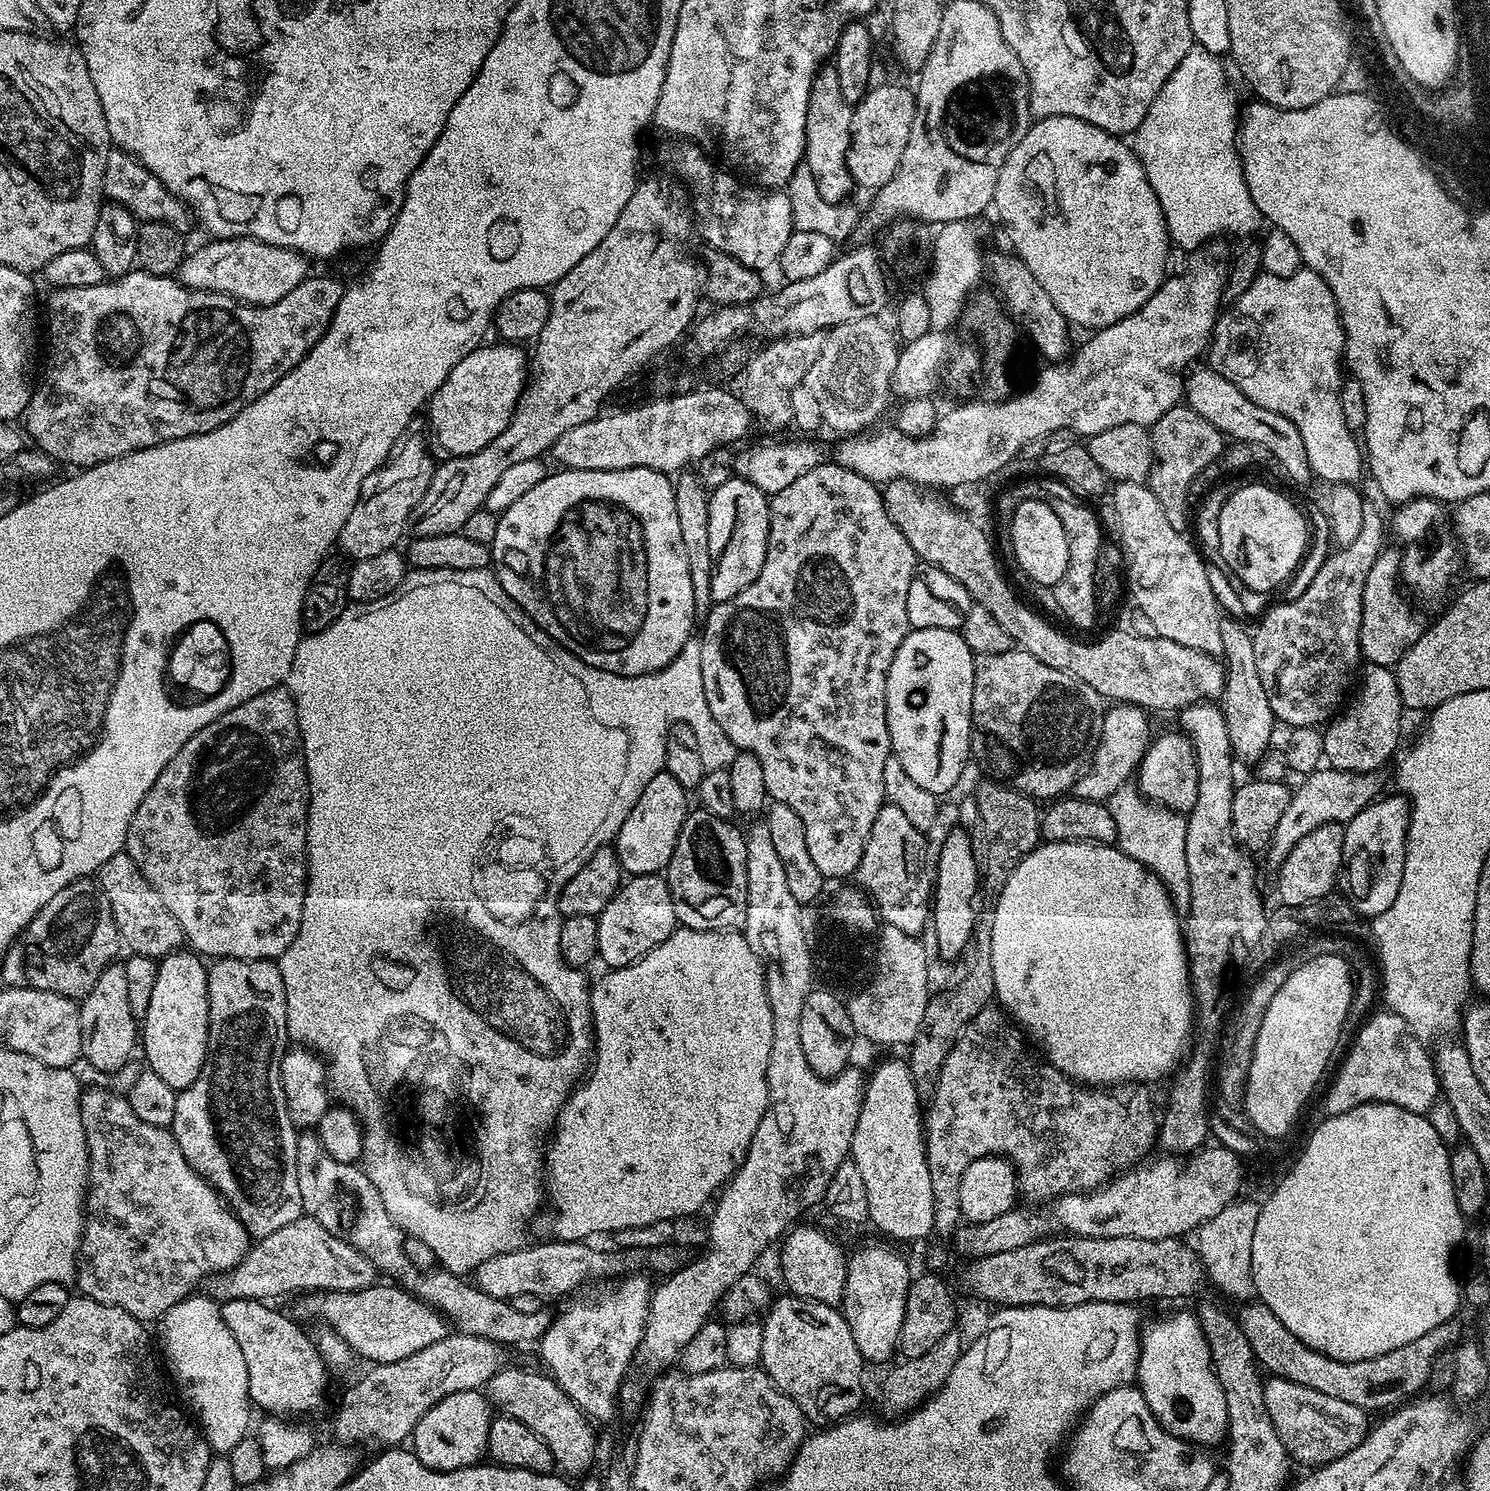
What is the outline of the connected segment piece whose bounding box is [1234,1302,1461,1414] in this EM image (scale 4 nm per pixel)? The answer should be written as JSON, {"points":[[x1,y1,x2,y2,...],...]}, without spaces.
{"points":[[1244,1302,1237,1308,1240,1309,1234,1312,1236,1322,1250,1341,1257,1365,1268,1376,1280,1376,1298,1386,1310,1386,1310,1390,1318,1390,1341,1402,1351,1402,1369,1414,1395,1409,1415,1397,1420,1384,1429,1383,1434,1358,1447,1353,1461,1339,1459,1326,1456,1322,1449,1322,1430,1330,1430,1334,1422,1334,1422,1338,1414,1338,1414,1342,1406,1342,1406,1346,1398,1346,1398,1350,1390,1350,1390,1354,1378,1354,1378,1358,1358,1362,1342,1362,1307,1348,1297,1336,1286,1330,1286,1326,1282,1326,1282,1322,1278,1322,1278,1314,1274,1314,1270,1306]]}

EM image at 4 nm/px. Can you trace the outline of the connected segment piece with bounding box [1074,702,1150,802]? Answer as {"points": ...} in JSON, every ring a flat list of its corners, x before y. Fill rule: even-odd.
{"points":[[1113,703,1104,713,1104,727,1100,740,1092,751,1092,758,1082,775,1076,779,1074,794,1083,800,1107,801,1122,785,1137,775,1144,752,1148,749,1148,720,1145,709,1137,704],[1145,716,1145,717,1144,717]]}

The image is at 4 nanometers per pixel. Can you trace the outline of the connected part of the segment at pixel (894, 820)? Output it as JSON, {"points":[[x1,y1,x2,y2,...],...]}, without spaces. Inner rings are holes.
{"points":[[885,802,878,810,878,818,874,818,874,826,870,830,866,850,862,850,862,862,858,862,855,883,866,893,872,907,876,909,877,917,884,924,902,930,902,934,920,936,930,924,933,894,928,886,933,878,933,869,930,867,930,852,928,856,928,839,925,833,918,830,918,826,912,825,906,819,906,814,902,814,898,806]]}

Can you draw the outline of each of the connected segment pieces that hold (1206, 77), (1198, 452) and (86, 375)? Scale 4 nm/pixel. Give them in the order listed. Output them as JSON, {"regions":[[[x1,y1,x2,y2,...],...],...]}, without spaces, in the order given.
{"regions":[[[1194,46,1186,54,1186,58,1182,58,1182,62,1178,62,1178,66,1174,70,1174,74,1170,74,1170,78,1166,78,1166,82,1162,86,1162,90,1158,90,1158,98,1154,98,1154,102,1150,106,1150,110,1146,110,1146,118,1142,118,1142,122,1136,127,1134,133,1134,155,1142,162,1142,166,1146,170,1146,178,1150,182,1150,186,1154,190,1154,194,1158,198,1158,202,1162,206,1162,214,1164,221,1168,227,1168,238,1173,245,1176,244,1180,248,1185,248,1188,254,1203,249,1209,242,1215,241,1216,236,1248,236,1251,232,1259,233,1261,231,1262,217,1258,206,1254,206,1254,198,1250,198,1250,190,1244,181,1244,171,1240,165,1240,149,1238,147,1238,117,1241,115,1241,105,1236,105,1236,92,1228,85,1228,76,1224,73,1224,68,1220,65,1221,57,1214,52,1208,52,1199,46]],[[1177,406,1166,410,1158,422,1150,426,1152,437,1152,469,1147,478,1149,490,1158,498,1162,511,1166,513,1166,519,1174,530,1184,532,1187,524,1190,524,1189,492,1194,478,1207,464,1219,459,1221,452,1226,447,1226,437,1218,429,1210,424,1206,418,1202,418,1192,408]],[[133,270,133,271,131,271,131,272,128,272,128,273,127,273,127,274,126,274,126,275,124,275,124,276,118,276,118,277,115,277,115,278,112,278,112,279,109,279,109,280,108,280,108,281,107,281,107,282,105,282,105,283,102,283,102,284,99,284,99,285,98,285,98,286,74,286,74,287,73,287,73,288,58,288,58,289,55,289,55,291,53,291,53,292,52,292,52,293,51,293,51,294,52,294,52,295,53,295,53,296,52,296,52,297,50,297,50,298,49,298,49,300,48,300,48,365,46,365,46,366,45,366,45,368,44,368,44,381,42,381,42,382,41,382,41,384,40,384,40,381,39,381,39,383,37,383,37,384,36,384,36,385,35,385,35,388,34,388,34,391,33,391,33,393,32,393,32,397,31,397,31,398,30,398,30,402,29,402,29,403,28,403,28,405,27,405,27,406,26,406,26,410,25,410,25,411,24,411,24,415,23,415,23,417,22,417,22,425,23,425,23,424,24,424,24,428,25,428,25,429,24,429,24,428,23,428,23,431,24,431,24,432,25,432,25,433,26,433,26,436,27,436,27,432,26,432,26,431,28,431,28,436,29,436,29,438,30,438,30,439,32,439,32,440,33,440,33,442,34,442,34,443,36,443,36,444,33,444,33,445,35,445,35,447,36,447,36,448,37,448,37,449,39,449,39,451,41,451,41,452,45,452,45,454,46,454,46,455,48,455,48,456,51,456,51,457,52,457,52,459,53,459,53,460,55,460,55,461,57,461,57,462,59,462,59,463,60,463,60,464,61,464,61,465,64,465,64,464,77,464,77,465,76,465,76,466,75,466,75,467,76,467,76,468,77,468,77,469,80,469,80,470,83,470,83,469,85,469,85,468,92,468,92,467,93,467,93,466,95,466,95,464,101,464,101,463,102,463,102,462,106,462,106,461,107,461,107,460,113,460,113,459,114,459,114,458,118,458,118,457,119,457,119,456,125,456,125,455,126,455,126,454,130,454,130,453,131,453,131,452,137,452,137,451,138,451,138,450,146,450,146,449,147,449,147,448,149,448,149,447,150,447,150,446,158,446,158,445,159,445,159,444,165,444,165,443,166,443,166,442,170,442,170,441,171,441,171,440,177,440,177,439,178,439,178,438,190,438,190,437,191,437,191,436,193,436,193,435,194,435,194,434,206,434,206,433,207,433,207,432,209,432,209,431,210,431,210,430,218,430,218,426,222,426,222,425,223,425,223,424,225,424,225,423,226,423,226,422,230,422,230,418,234,418,234,417,235,417,235,416,236,416,236,415,237,415,237,414,239,414,239,412,240,412,240,411,242,411,242,409,244,409,244,407,246,407,246,406,247,406,247,405,248,405,248,404,249,404,249,403,250,403,250,402,254,402,254,401,255,401,255,400,257,400,257,398,259,398,259,397,260,397,260,396,261,396,261,395,262,395,262,394,266,394,266,390,270,390,270,386,274,386,274,382,278,382,278,381,279,381,279,380,280,380,280,379,282,379,282,377,283,377,283,376,285,376,285,375,286,375,286,374,290,374,290,370,294,370,294,369,295,369,295,368,296,368,296,367,297,367,297,366,298,366,298,362,302,362,302,358,306,358,306,354,307,354,307,353,308,353,308,352,309,352,309,350,310,350,310,349,312,349,312,347,314,347,314,346,315,346,315,345,316,345,316,344,317,344,317,343,318,343,318,341,319,341,319,340,320,340,320,339,321,339,321,338,322,338,322,337,323,337,323,336,325,336,325,335,326,335,326,333,328,333,328,327,329,327,329,326,330,326,330,325,332,325,332,319,333,319,333,318,334,318,334,310,335,310,335,309,336,309,336,307,337,307,337,306,338,306,338,302,339,302,339,301,340,301,340,299,341,299,341,298,342,298,342,294,343,294,343,293,344,293,344,290,345,290,345,285,344,285,344,284,343,284,343,283,341,283,341,284,339,284,339,282,338,282,338,281,336,281,336,280,335,280,335,278,334,278,334,277,332,277,332,276,316,276,316,274,312,274,312,275,309,275,309,277,308,277,308,279,306,279,306,280,303,280,303,282,302,282,302,283,301,283,301,284,299,284,299,285,298,285,298,286,294,286,294,290,290,290,290,294,286,294,286,298,278,298,278,302,274,302,274,303,273,303,273,304,271,304,271,305,270,305,270,306,258,306,258,305,257,305,257,304,241,304,241,303,240,303,240,301,238,301,238,300,235,300,235,299,234,299,234,298,230,298,230,297,229,297,229,296,227,296,227,295,226,295,226,294,218,294,218,293,217,293,217,292,207,292,207,291,206,291,206,290,202,290,202,289,201,289,201,288,193,288,193,289,191,289,191,288,185,288,185,287,184,287,184,286,183,286,183,285,181,285,181,283,180,283,180,281,179,281,179,279,176,279,176,278,173,278,173,277,172,277,172,276,162,276,162,277,159,277,159,276,157,276,157,274,150,274,150,273,148,273,148,272,146,272,146,271,143,271,143,270]]]}

